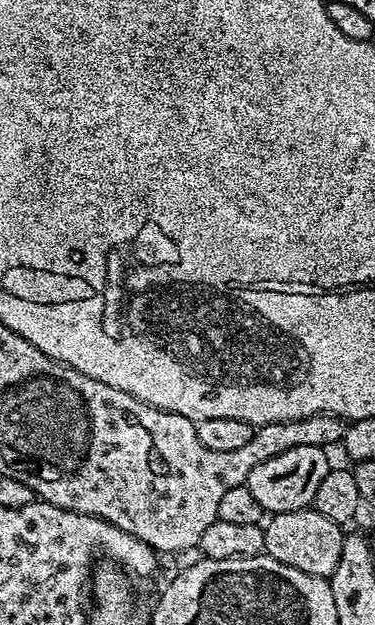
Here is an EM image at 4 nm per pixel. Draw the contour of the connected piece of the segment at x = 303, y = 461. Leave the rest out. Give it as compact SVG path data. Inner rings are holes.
M293 446L293 450L285 450L285 454L277 454L277 458L261 462L261 466L253 466L253 470L249 470L247 489L261 502L267 514L312 507L317 486L321 486L325 474L333 467L332 461L327 461L327 454L317 446Z

